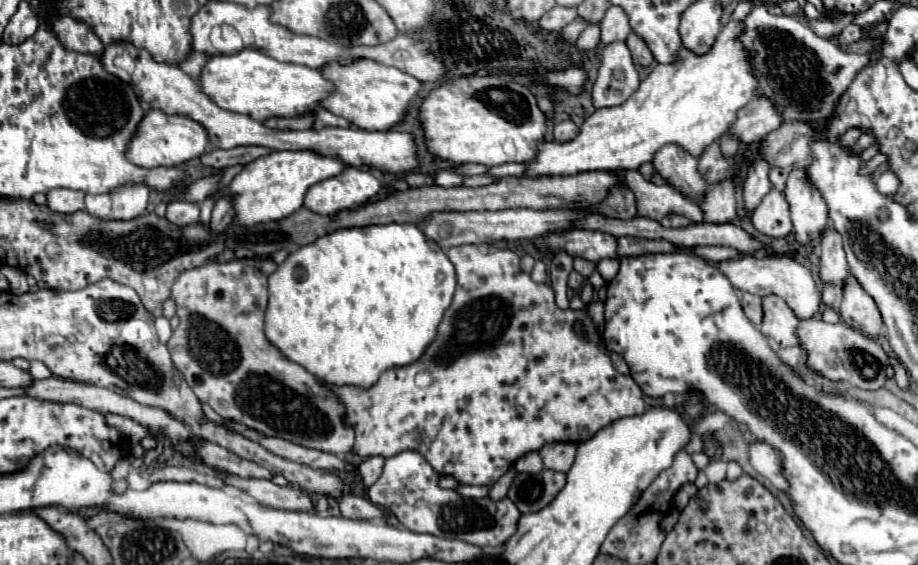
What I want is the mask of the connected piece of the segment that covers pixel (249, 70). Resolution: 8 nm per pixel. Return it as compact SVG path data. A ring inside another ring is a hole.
M241 50L231 56L211 56L197 82L219 108L251 116L259 122L273 116L299 116L317 108L319 102L331 92L331 82L325 80L319 70L299 64L283 64L261 54L259 50Z

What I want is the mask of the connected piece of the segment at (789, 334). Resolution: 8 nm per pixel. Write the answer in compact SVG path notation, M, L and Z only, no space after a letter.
M765 296L763 298L765 318L761 324L761 332L775 340L777 348L793 348L799 346L799 324L801 318L787 306L787 302L779 296Z

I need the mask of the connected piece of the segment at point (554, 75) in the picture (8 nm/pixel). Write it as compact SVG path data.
M571 66L571 68L567 68L567 70L559 70L559 72L551 70L551 72L547 72L547 74L545 74L545 80L547 80L547 84L551 84L551 86L563 86L565 90L577 94L577 92L583 88L583 84L585 84L587 74L585 74L585 70Z

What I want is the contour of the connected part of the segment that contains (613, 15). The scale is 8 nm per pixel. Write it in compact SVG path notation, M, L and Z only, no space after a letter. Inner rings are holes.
M609 6L609 10L605 12L603 20L601 20L601 42L599 46L595 48L595 56L599 58L603 48L611 42L625 42L627 34L631 32L629 24L627 24L627 16L621 8L615 8L615 6Z

